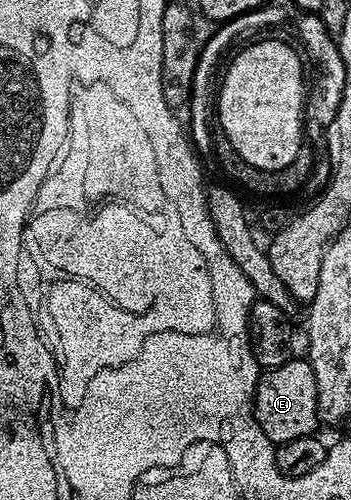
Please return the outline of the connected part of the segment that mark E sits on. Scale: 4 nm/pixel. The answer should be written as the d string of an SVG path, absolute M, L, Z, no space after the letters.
M289 358L282 366L267 369L256 383L256 399L252 401L252 409L258 426L262 426L262 434L266 434L273 445L313 435L320 420L318 386L314 382L314 370L307 359Z

